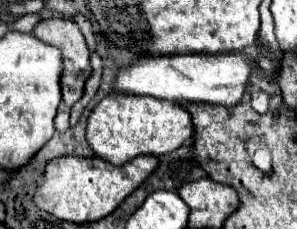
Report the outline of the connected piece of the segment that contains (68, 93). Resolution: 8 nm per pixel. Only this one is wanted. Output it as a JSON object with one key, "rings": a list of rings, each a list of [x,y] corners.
{"rings":[[[50,17],[50,19],[42,19],[34,31],[32,31],[40,41],[48,43],[48,45],[54,45],[60,49],[62,53],[62,71],[60,71],[60,91],[62,91],[62,101],[72,107],[84,93],[84,83],[86,79],[90,77],[92,73],[92,67],[90,67],[90,53],[88,53],[88,45],[84,41],[84,35],[80,33],[78,25],[70,19],[64,19],[64,17]]]}

